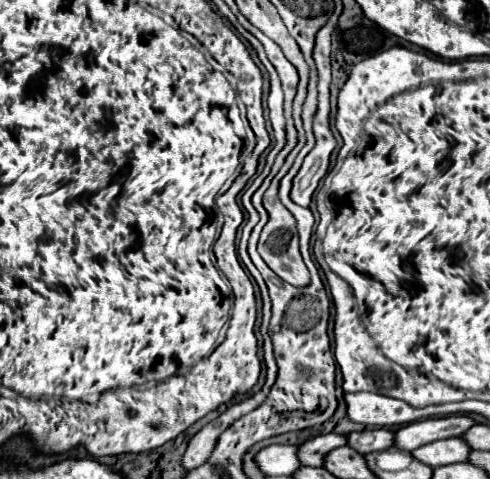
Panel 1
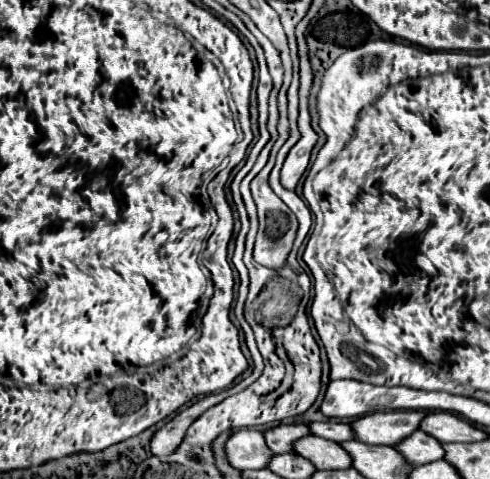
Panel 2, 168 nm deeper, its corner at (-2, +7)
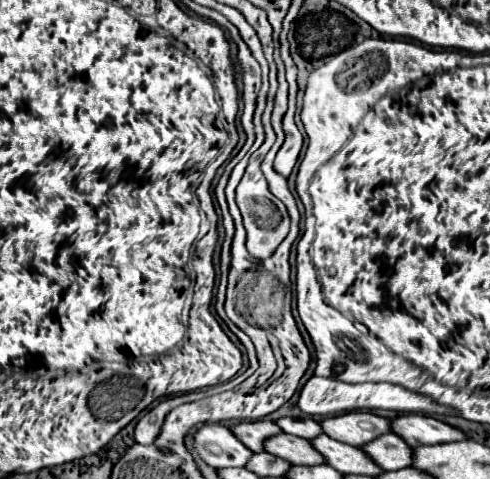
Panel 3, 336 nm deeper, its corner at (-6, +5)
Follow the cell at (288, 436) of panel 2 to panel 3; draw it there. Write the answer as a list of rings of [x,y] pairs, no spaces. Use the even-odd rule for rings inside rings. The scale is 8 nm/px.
[[[243,421],[243,423],[233,425],[231,431],[235,431],[235,435],[239,435],[239,439],[247,443],[247,447],[251,447],[255,453],[265,451],[265,441],[269,437],[283,433],[283,429],[273,421],[255,421],[255,423]]]

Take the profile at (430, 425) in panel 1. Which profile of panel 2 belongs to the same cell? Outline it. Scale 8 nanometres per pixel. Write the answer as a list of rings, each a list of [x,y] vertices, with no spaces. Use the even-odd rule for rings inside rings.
[[[377,411],[365,417],[359,417],[349,425],[355,433],[355,441],[363,441],[367,445],[397,445],[403,437],[409,437],[413,431],[419,429],[419,421],[425,415],[427,413],[421,413],[421,411]]]

